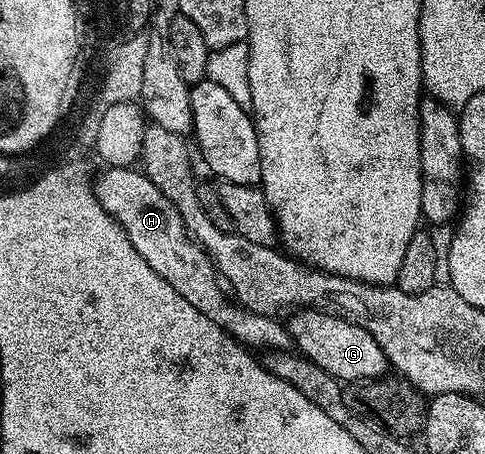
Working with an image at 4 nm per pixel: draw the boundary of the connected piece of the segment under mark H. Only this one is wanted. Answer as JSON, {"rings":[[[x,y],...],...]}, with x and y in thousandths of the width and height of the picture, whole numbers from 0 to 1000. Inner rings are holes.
{"rings":[[[276,366],[221,368],[216,377],[202,405],[198,396],[202,443],[219,469],[260,509],[272,542],[289,568],[313,586],[313,595],[322,595],[384,665],[394,667],[425,700],[437,703],[437,709],[505,764],[528,762],[551,773],[588,773],[600,764],[596,720],[584,707],[577,711],[546,689],[513,687],[487,670],[466,672],[449,634],[454,621],[443,584],[431,562],[384,509],[375,476],[303,392],[299,379]]]}

